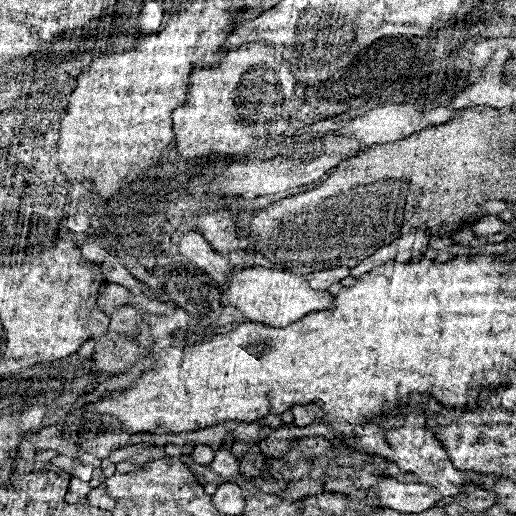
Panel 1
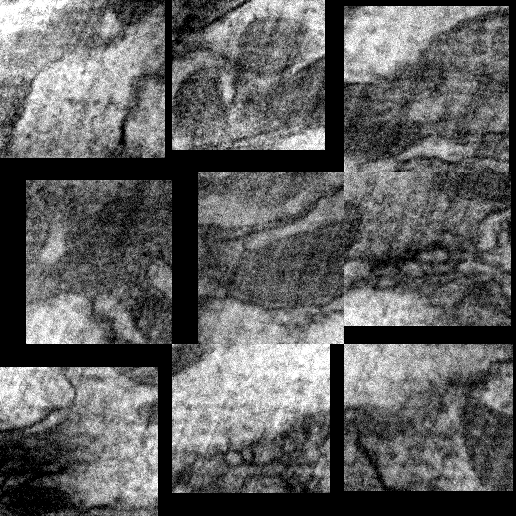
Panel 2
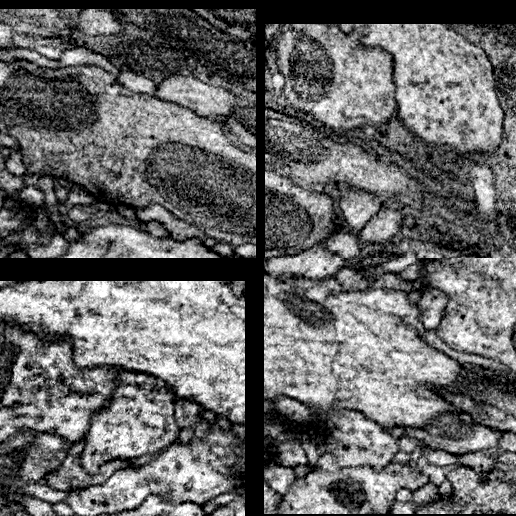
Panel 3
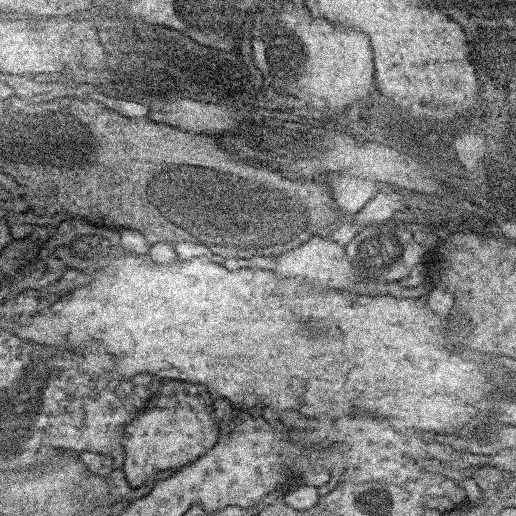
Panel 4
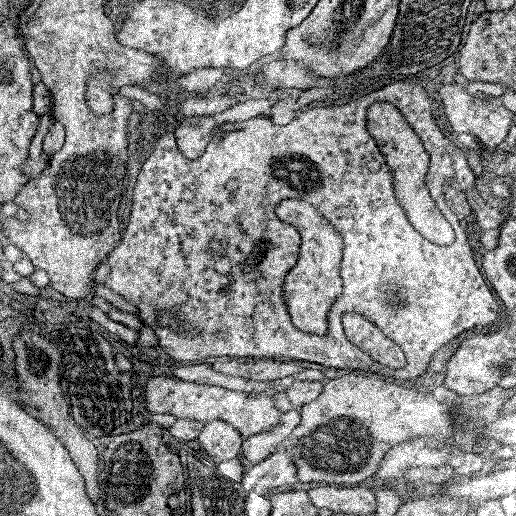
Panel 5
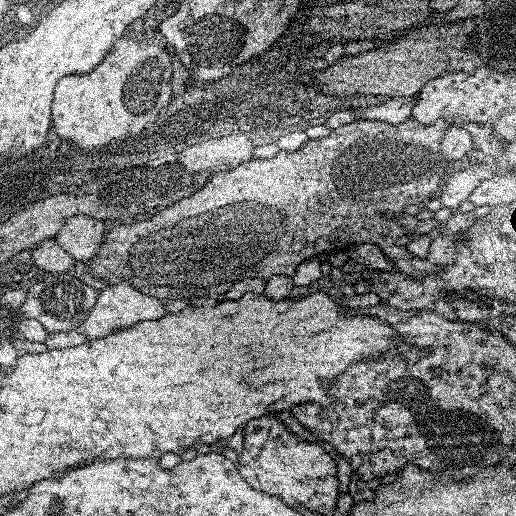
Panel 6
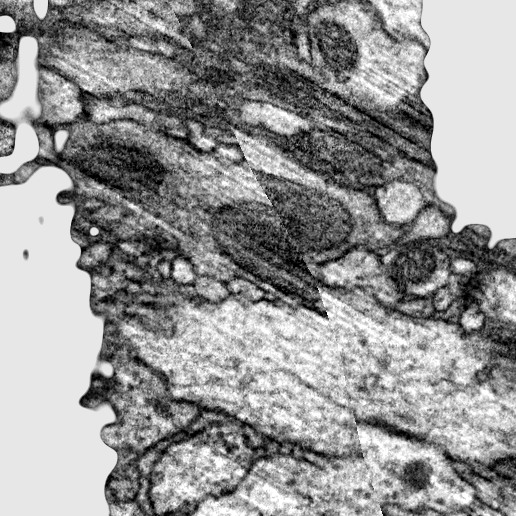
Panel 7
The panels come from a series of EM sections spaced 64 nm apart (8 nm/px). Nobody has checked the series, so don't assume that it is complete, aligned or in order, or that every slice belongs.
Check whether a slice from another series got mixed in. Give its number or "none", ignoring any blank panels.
5

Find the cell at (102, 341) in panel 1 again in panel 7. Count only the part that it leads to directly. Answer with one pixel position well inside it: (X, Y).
(472, 318)

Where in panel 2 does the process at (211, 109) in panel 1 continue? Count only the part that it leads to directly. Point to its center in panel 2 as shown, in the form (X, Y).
(184, 106)

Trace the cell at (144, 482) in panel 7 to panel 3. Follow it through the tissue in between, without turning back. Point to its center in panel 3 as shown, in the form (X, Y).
(70, 475)

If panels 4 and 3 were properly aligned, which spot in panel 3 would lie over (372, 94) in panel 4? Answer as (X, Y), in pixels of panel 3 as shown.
(392, 109)

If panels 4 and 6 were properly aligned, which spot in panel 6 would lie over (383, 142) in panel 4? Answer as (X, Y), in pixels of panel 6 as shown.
(49, 194)

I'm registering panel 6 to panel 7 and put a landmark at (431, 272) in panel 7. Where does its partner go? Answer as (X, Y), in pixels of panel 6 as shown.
(45, 305)

